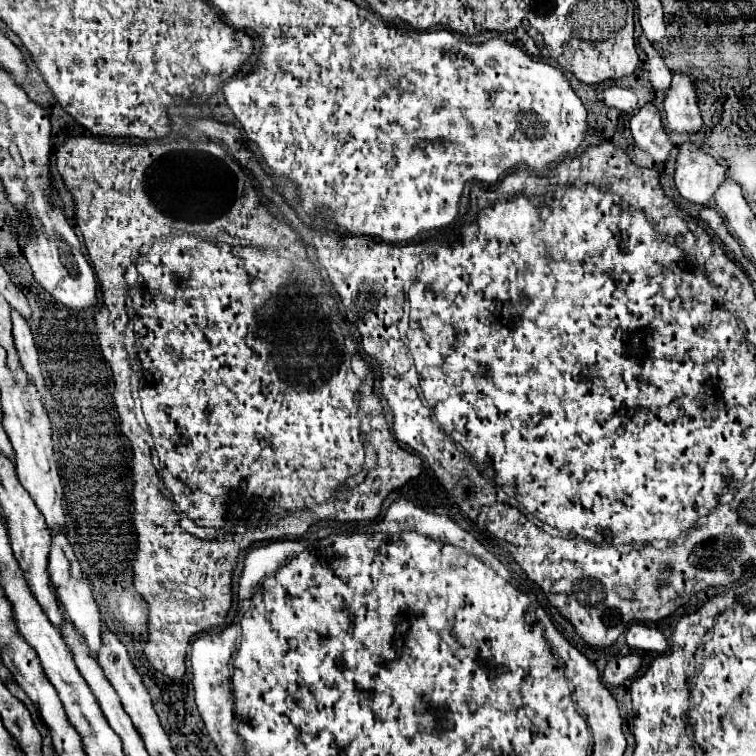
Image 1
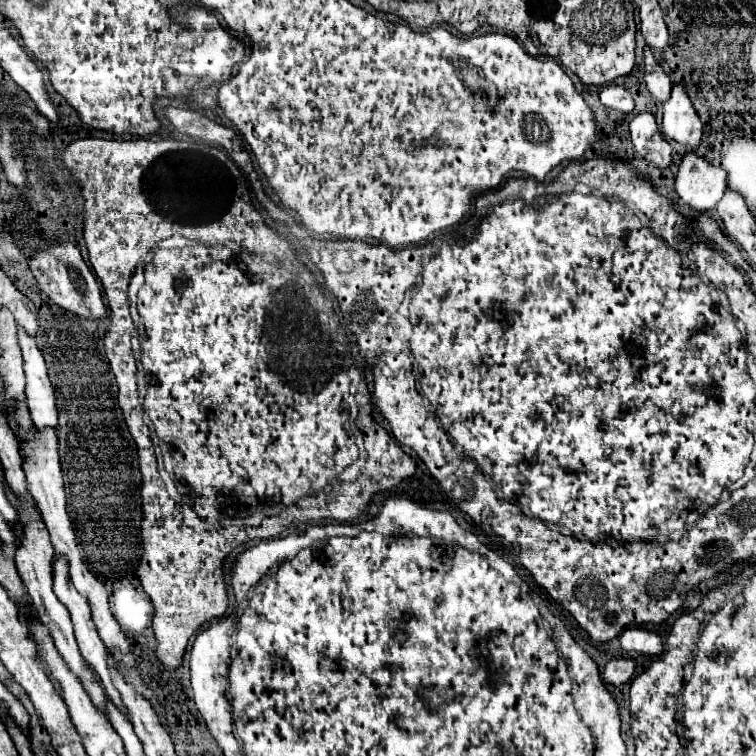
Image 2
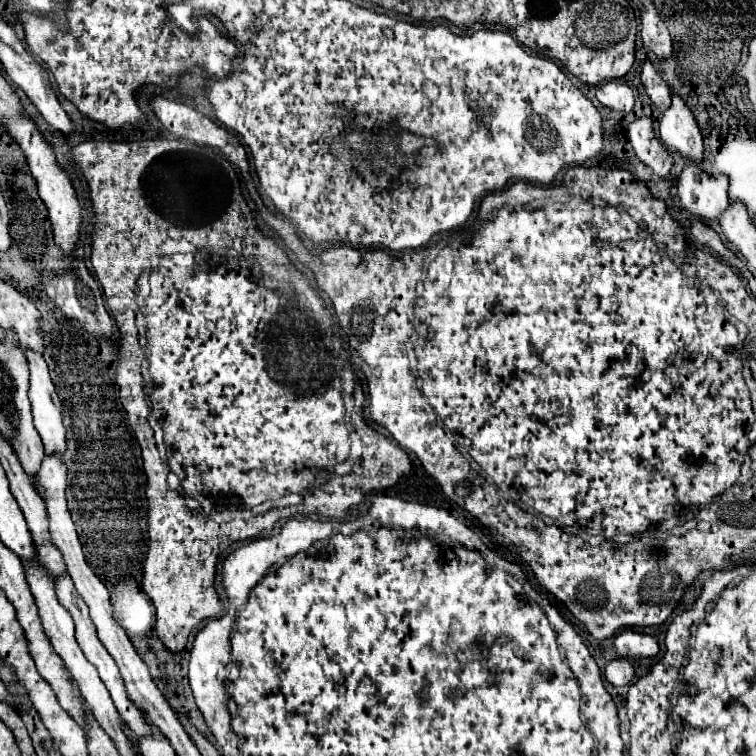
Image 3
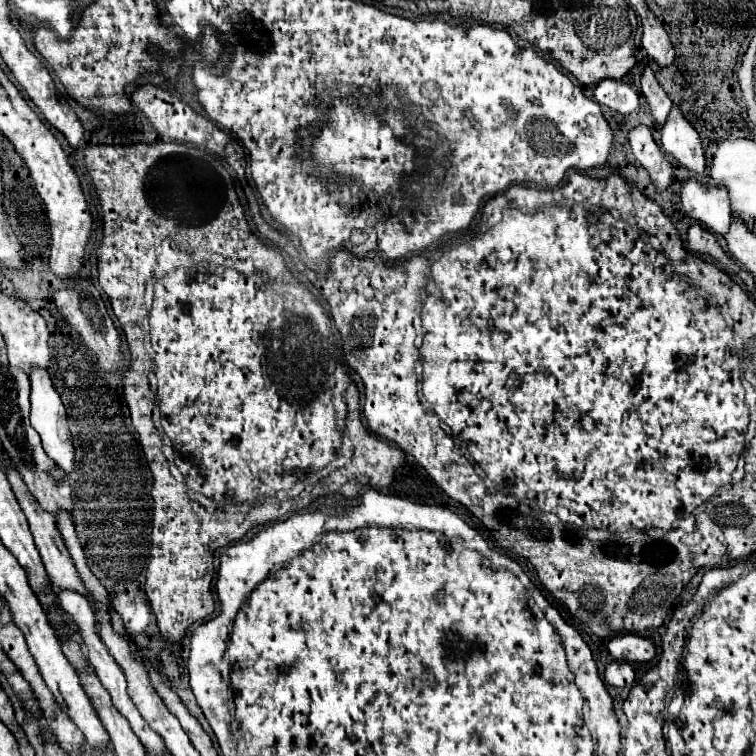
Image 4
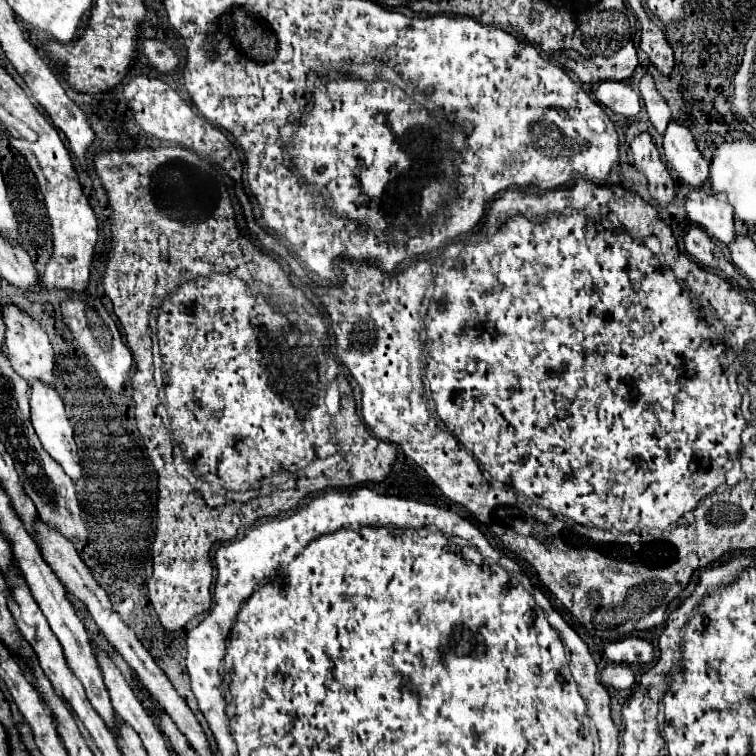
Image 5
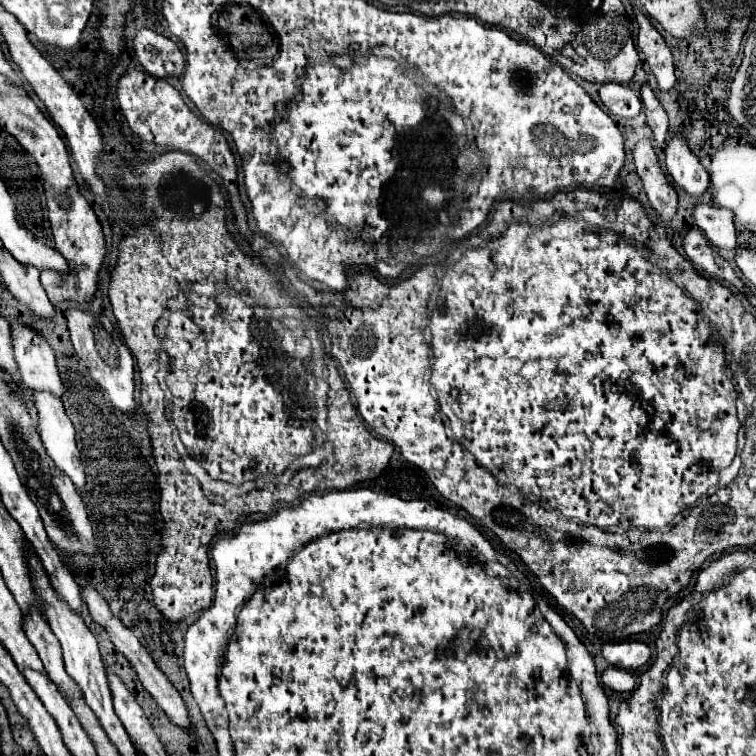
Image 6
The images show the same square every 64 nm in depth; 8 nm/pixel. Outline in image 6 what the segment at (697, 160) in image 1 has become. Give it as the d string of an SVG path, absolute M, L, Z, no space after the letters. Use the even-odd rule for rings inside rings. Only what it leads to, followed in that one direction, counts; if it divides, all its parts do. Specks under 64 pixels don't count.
M702 202L694 206L692 218L714 248L734 250L738 246L732 212L728 208L718 208L710 202Z

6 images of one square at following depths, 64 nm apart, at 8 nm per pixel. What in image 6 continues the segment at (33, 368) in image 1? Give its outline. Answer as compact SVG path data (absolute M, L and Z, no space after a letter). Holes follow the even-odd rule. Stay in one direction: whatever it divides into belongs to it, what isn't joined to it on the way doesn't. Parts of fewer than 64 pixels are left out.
M52 392L34 394L36 418L40 440L48 452L48 456L56 462L56 466L70 476L78 490L84 488L84 466L80 462L80 452L76 448L74 426L64 412L62 400Z

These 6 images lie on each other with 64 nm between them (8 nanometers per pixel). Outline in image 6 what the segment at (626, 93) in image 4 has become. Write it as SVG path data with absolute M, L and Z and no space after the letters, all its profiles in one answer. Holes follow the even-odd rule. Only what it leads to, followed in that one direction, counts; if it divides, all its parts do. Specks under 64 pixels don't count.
M606 82L600 86L598 96L604 104L604 108L618 118L636 118L642 108L640 96L628 86L628 84L616 84Z

